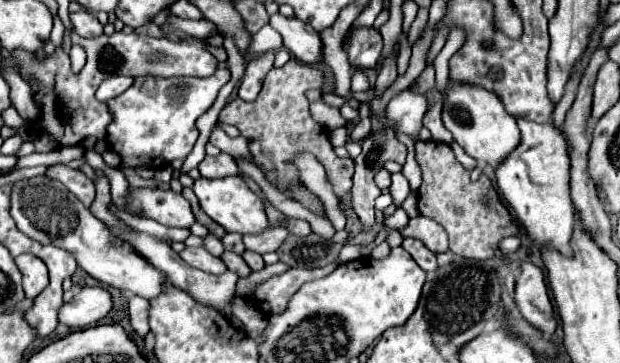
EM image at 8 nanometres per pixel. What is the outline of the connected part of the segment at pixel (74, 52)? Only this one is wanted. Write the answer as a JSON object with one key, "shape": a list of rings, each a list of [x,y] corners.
{"shape":[[[72,46],[69,52],[71,71],[78,74],[86,63],[85,51],[80,46]]]}

